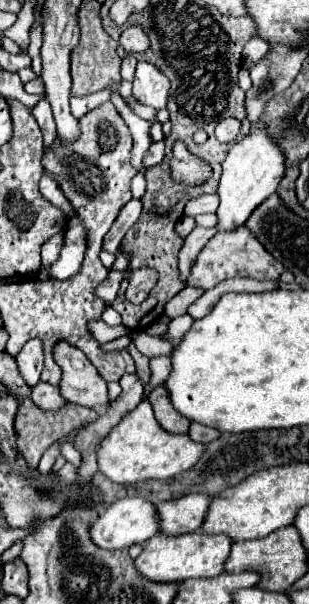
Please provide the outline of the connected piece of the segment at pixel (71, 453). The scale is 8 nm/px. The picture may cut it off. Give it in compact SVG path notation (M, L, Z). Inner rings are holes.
M66 442L62 445L60 450L61 455L66 458L67 462L72 463L76 467L81 465L82 457L81 454L75 449L71 442Z

